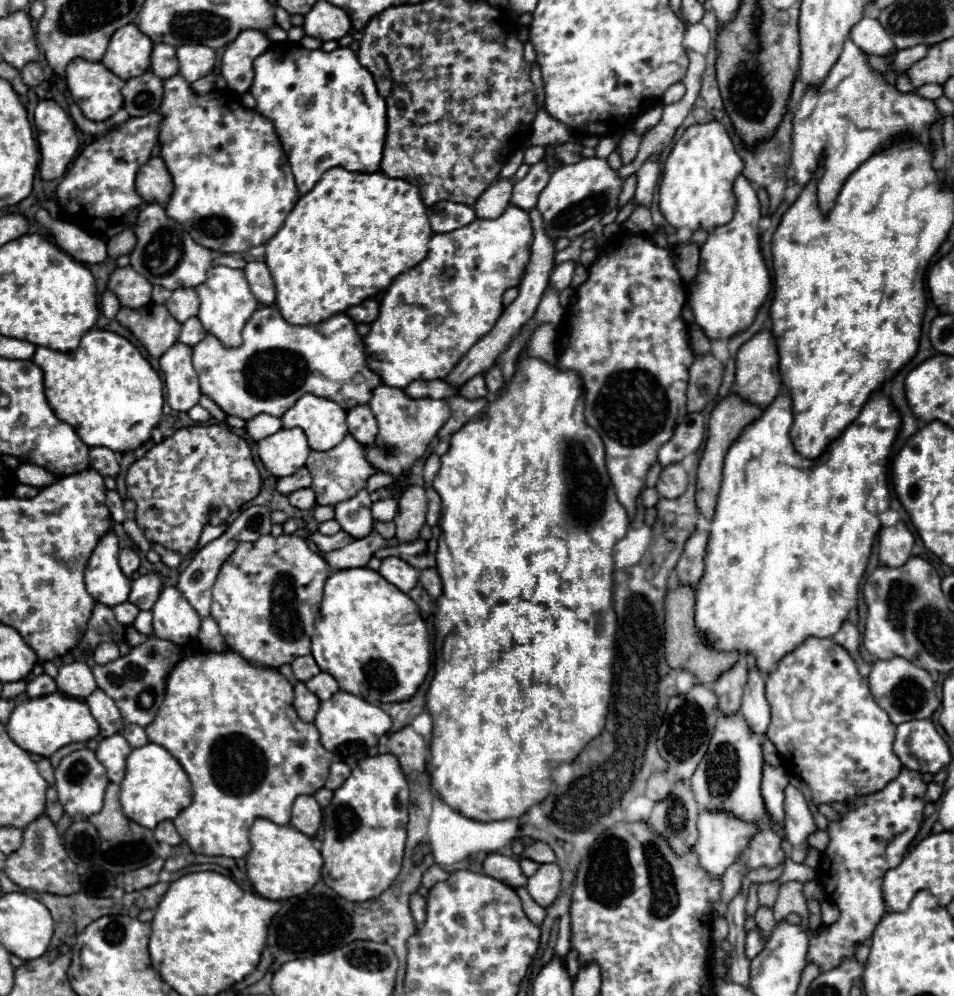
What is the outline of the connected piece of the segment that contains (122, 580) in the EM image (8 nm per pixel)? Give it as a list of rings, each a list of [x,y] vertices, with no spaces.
[[[109,530],[95,546],[85,570],[87,592],[97,602],[103,602],[111,608],[121,602],[127,602],[131,590],[131,580],[121,572],[117,556],[119,536],[115,534],[115,530]]]

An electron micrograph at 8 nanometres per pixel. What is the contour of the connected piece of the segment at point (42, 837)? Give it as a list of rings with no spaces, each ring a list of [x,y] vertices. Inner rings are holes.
[[[41,814],[23,830],[23,844],[11,856],[7,856],[5,874],[21,888],[33,892],[53,892],[53,894],[75,894],[81,890],[79,874],[75,864],[69,860],[55,824],[47,814]]]

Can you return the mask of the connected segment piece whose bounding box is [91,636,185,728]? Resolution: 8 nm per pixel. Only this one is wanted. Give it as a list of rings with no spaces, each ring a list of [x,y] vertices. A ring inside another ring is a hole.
[[[151,636],[145,644],[135,646],[127,656],[121,656],[109,664],[93,664],[91,672],[95,676],[97,686],[115,700],[117,708],[121,710],[125,722],[129,724],[141,724],[143,728],[149,726],[155,716],[157,710],[163,702],[163,694],[165,694],[165,680],[167,674],[171,672],[171,668],[175,666],[175,662],[183,656],[185,650],[182,647],[165,640],[159,640],[155,636]]]

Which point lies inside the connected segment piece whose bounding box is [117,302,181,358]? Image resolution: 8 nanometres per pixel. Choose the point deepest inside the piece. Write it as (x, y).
(154, 327)

